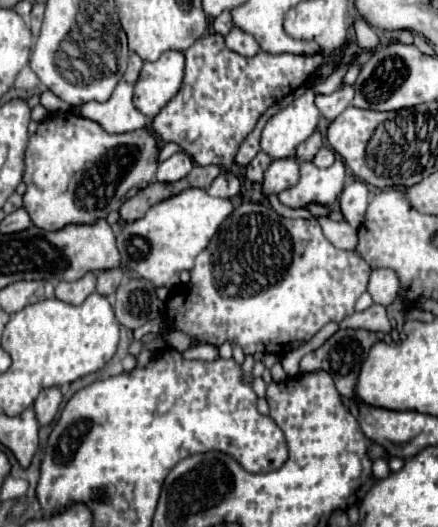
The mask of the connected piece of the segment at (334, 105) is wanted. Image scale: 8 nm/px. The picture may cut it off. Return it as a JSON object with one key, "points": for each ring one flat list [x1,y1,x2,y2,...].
{"points":[[340,86,334,94,330,96,324,96,324,94,318,94,316,96,316,106,318,110,322,112,324,118,328,120,334,120,340,112,344,112,344,108,350,106,354,98,354,88,352,86]]}

